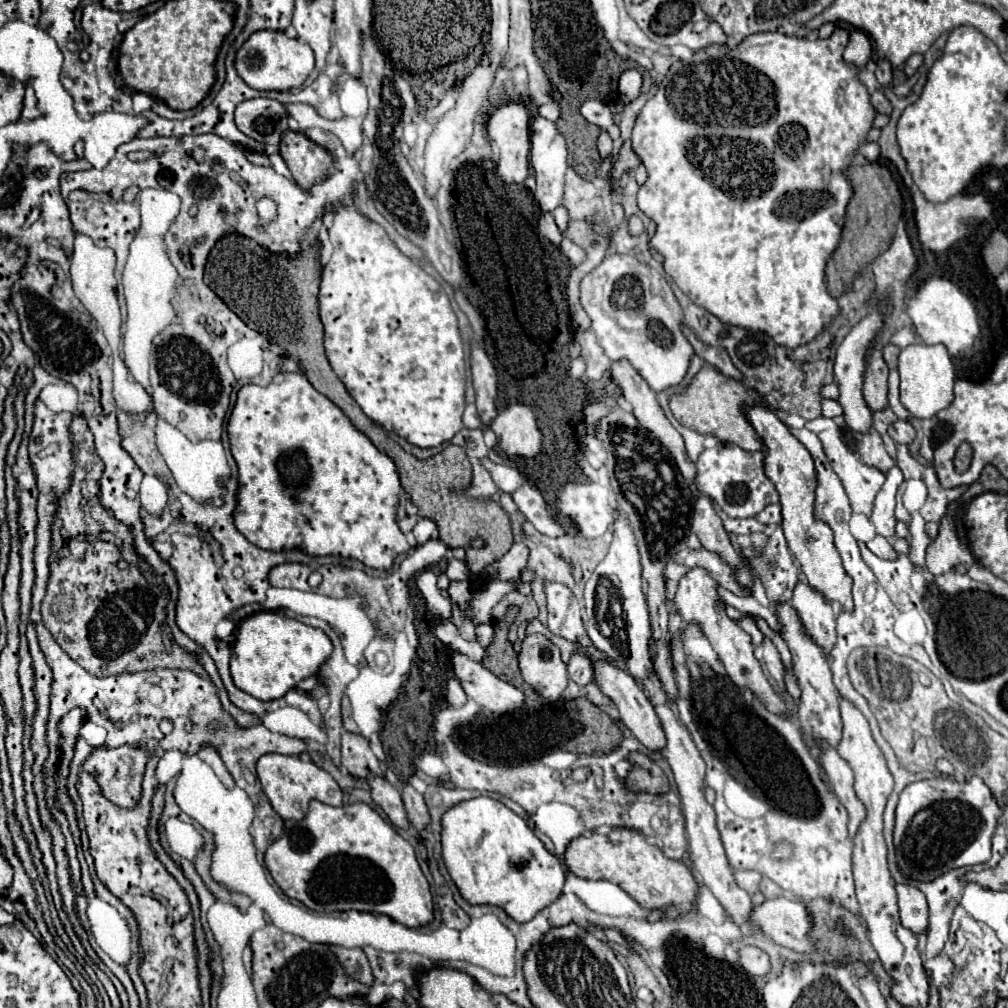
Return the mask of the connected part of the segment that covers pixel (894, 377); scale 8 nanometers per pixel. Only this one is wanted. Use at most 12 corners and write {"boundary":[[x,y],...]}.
{"boundary":[[889,371],[888,401],[893,412],[908,412],[900,403],[900,377]]}

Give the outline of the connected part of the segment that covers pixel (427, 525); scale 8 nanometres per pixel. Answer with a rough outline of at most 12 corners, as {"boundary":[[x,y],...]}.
{"boundary":[[420,518],[412,532],[422,544],[436,536],[436,524]]}

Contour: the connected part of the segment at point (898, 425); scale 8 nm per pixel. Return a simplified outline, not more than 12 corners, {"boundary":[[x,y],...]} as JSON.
{"boundary":[[896,420],[888,426],[894,442],[910,444],[916,436],[908,420]]}

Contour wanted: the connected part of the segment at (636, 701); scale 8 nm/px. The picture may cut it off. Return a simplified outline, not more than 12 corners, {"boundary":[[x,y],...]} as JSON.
{"boundary":[[592,660],[596,686],[650,750],[666,744],[650,700],[626,670]]}

